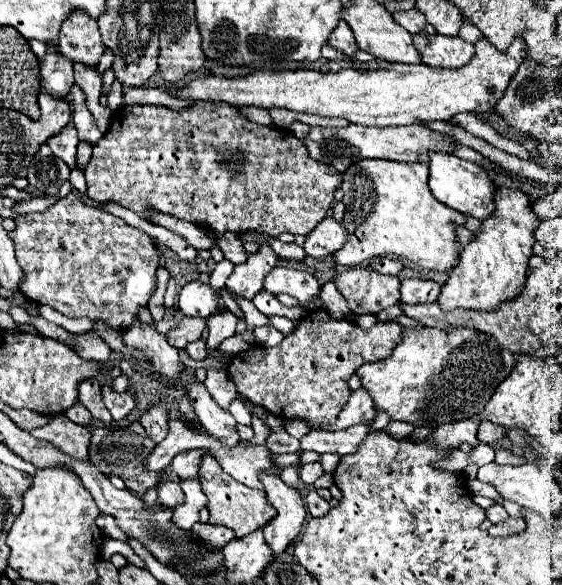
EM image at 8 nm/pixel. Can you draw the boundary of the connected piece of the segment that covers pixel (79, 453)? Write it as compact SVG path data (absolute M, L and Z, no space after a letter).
M55 416L49 420L47 426L31 430L35 438L49 440L61 452L67 452L71 458L91 464L89 460L89 430L71 422L67 416Z

